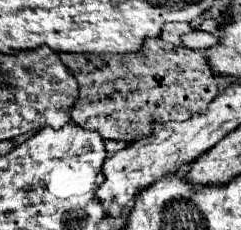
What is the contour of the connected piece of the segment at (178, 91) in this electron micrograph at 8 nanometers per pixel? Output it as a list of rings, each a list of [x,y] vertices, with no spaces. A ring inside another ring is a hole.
[[[160,37],[146,39],[140,51],[128,53],[128,55],[58,53],[58,57],[76,77],[78,87],[80,87],[80,97],[70,107],[72,121],[78,123],[80,127],[102,133],[104,139],[122,139],[128,143],[138,141],[140,137],[146,137],[148,133],[152,133],[154,123],[184,121],[192,117],[192,113],[204,111],[208,107],[208,101],[212,101],[218,95],[212,69],[200,51],[194,51],[188,47],[176,47],[172,43],[166,43]]]

